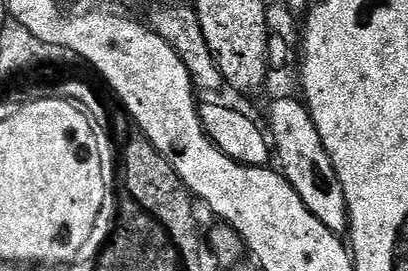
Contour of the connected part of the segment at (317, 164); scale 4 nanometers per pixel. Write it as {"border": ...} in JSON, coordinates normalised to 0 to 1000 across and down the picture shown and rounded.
{"border":[[[730,362],[725,365],[684,365],[664,395],[659,498],[669,517],[679,601],[684,587],[681,613],[694,657],[728,712],[728,727],[748,742],[757,786],[767,786],[767,801],[777,801],[777,815],[787,815],[797,845],[806,845],[819,867],[838,871],[860,834],[846,697],[826,653],[826,624],[816,624],[816,594],[787,520],[787,491],[777,491],[777,461],[760,410]]]}

